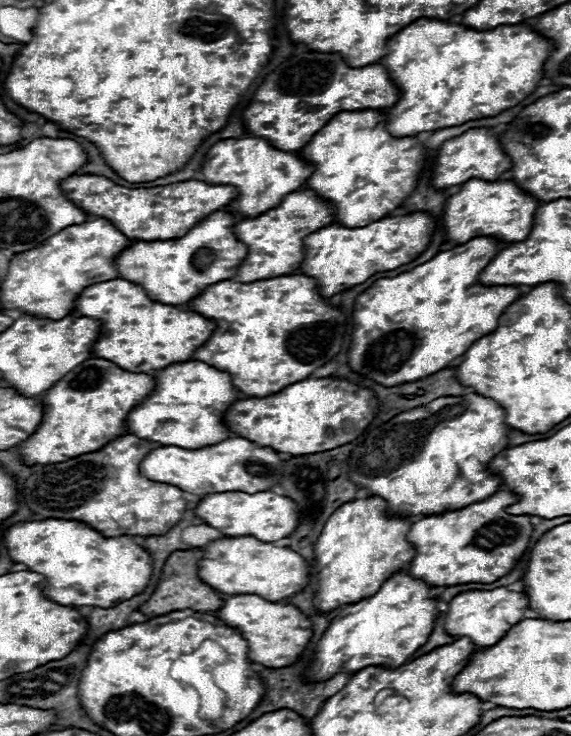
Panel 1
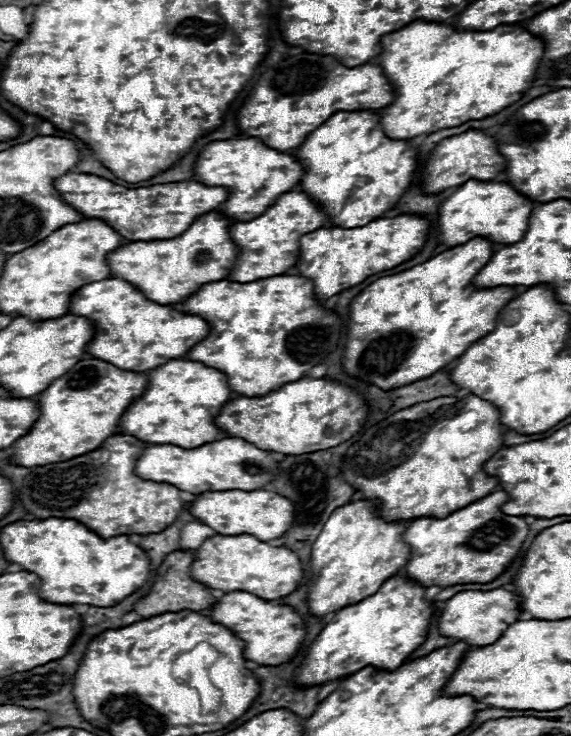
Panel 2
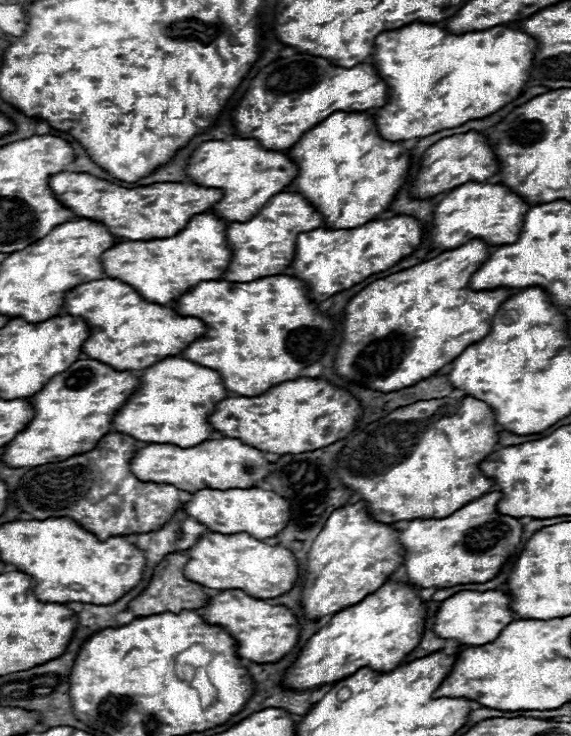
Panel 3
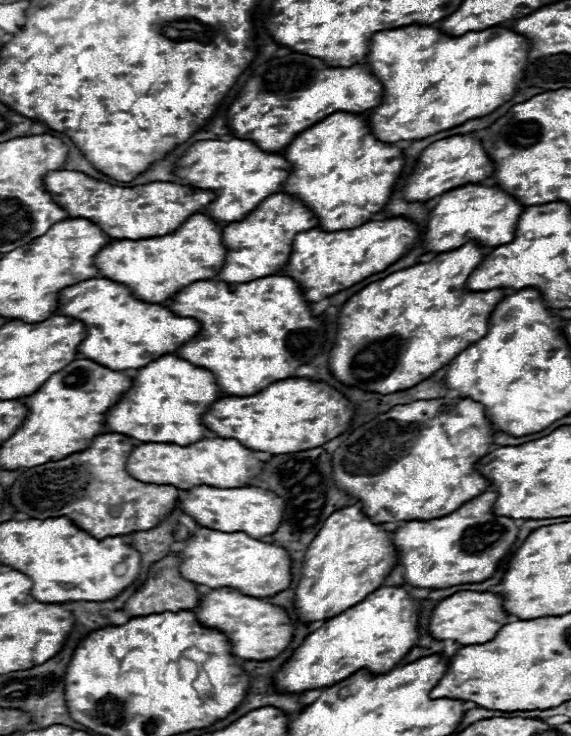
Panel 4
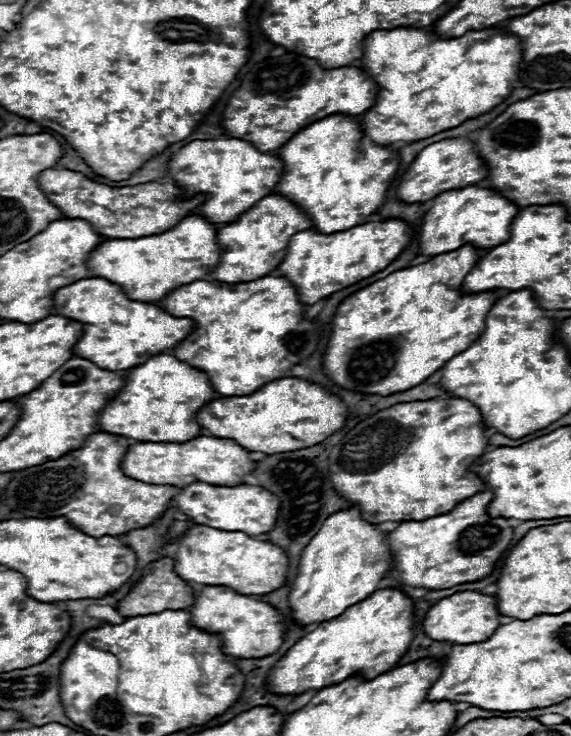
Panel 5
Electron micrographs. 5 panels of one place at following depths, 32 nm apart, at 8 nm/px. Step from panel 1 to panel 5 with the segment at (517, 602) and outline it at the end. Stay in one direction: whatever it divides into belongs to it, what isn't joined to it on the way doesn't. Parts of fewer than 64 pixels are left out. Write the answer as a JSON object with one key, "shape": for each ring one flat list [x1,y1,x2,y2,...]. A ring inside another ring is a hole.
{"shape":[[458,592,448,598,442,598,438,604,434,604,426,618,424,618,424,632,432,640,450,640,454,644,470,644,470,642,484,642,498,630,502,624,502,614,498,612,496,598,492,594,480,594,480,592]]}

